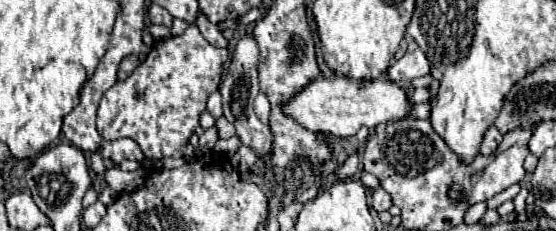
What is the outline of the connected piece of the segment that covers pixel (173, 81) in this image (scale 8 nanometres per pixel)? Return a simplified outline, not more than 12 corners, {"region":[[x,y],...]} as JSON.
{"region":[[196,24],[152,44],[98,132],[182,156],[228,50]]}

